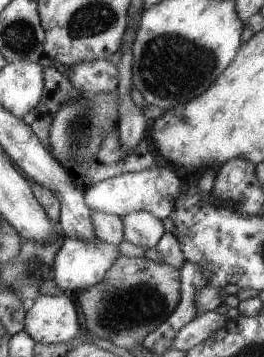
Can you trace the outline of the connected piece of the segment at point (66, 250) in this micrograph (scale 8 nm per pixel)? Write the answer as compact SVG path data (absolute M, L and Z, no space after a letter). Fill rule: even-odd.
M67 237L64 247L56 258L55 280L60 284L63 292L73 295L75 298L90 286L101 282L106 272L110 270L120 256L119 245L106 243L103 239L98 241L84 241L75 237Z

